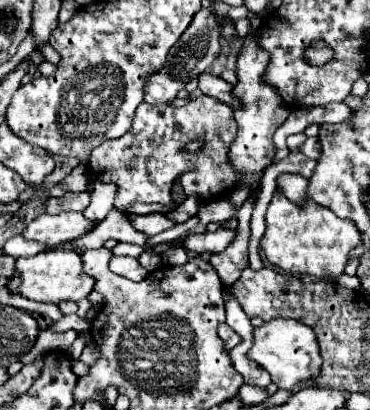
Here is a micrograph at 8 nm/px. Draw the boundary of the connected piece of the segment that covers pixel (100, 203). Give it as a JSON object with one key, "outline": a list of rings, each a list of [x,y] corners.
{"outline":[[[90,181],[88,193],[90,193],[90,205],[84,211],[84,217],[88,221],[102,221],[108,211],[114,207],[114,195],[116,195],[114,183],[102,183],[102,181]]]}

